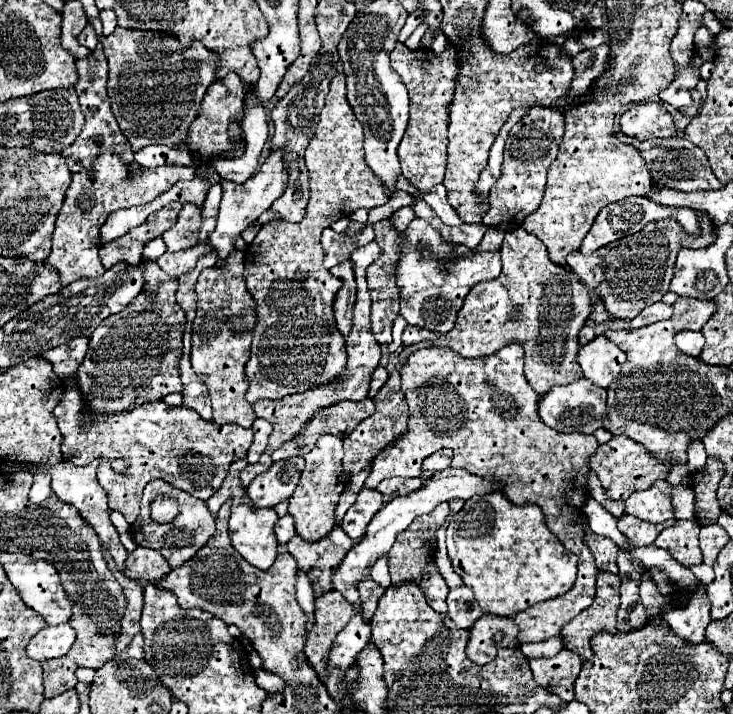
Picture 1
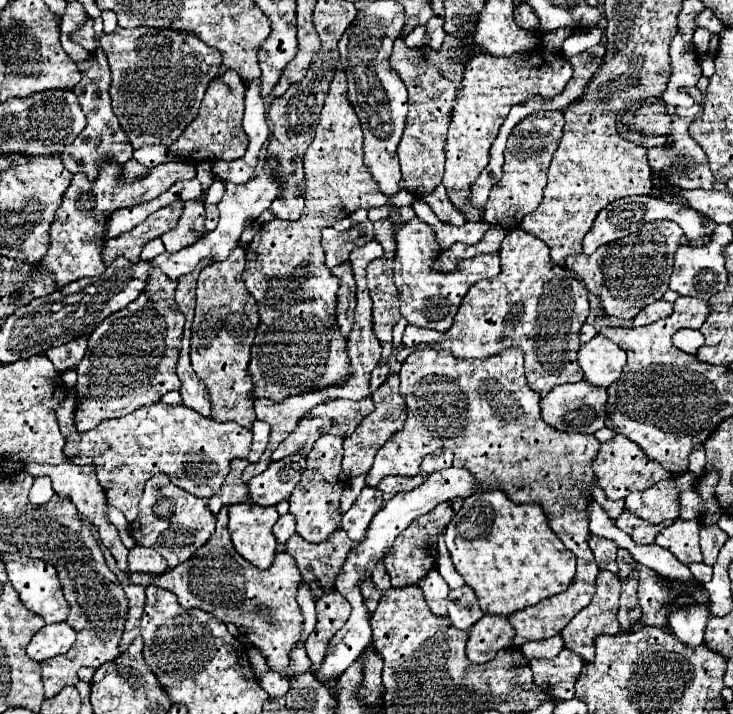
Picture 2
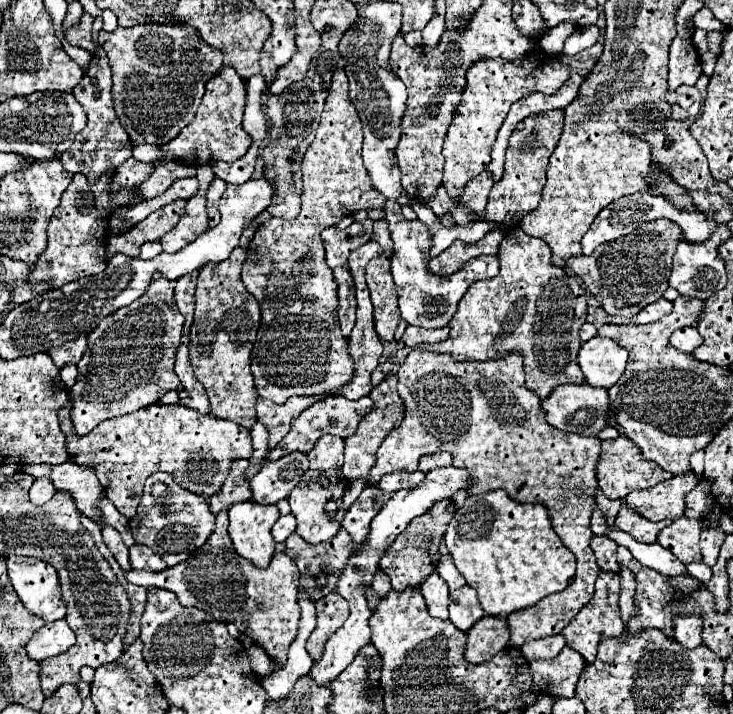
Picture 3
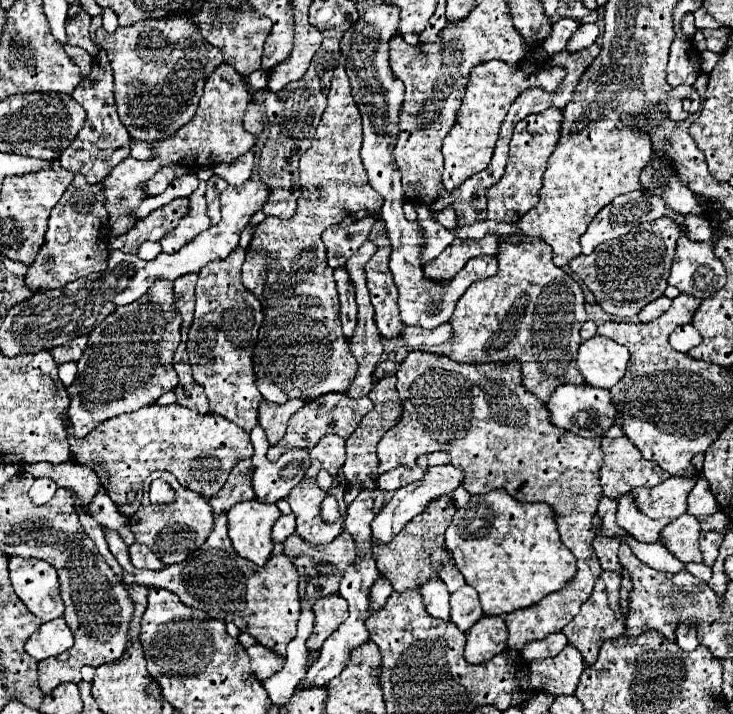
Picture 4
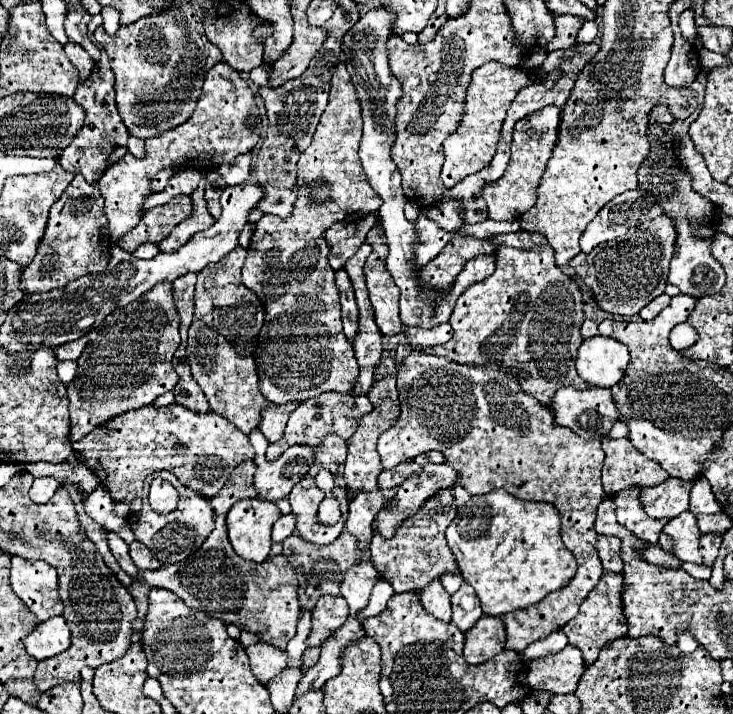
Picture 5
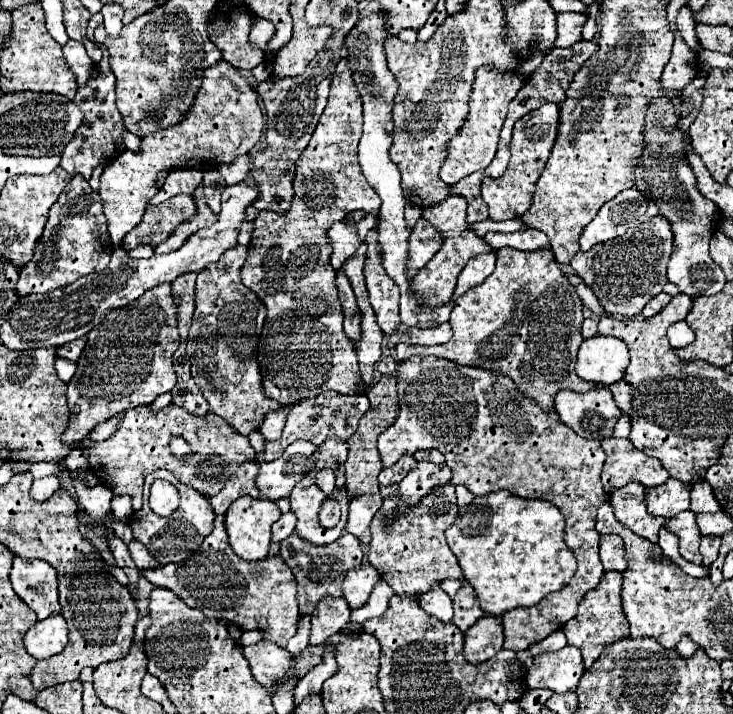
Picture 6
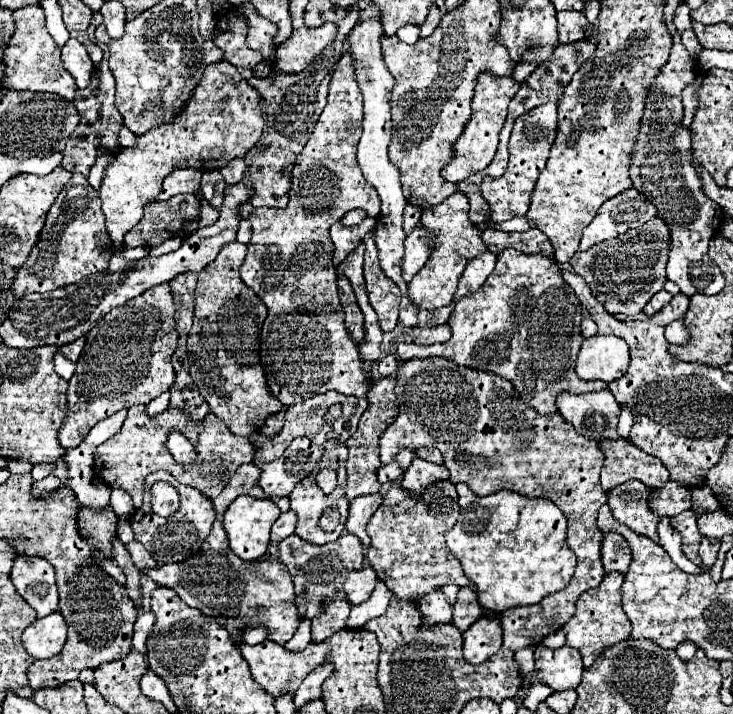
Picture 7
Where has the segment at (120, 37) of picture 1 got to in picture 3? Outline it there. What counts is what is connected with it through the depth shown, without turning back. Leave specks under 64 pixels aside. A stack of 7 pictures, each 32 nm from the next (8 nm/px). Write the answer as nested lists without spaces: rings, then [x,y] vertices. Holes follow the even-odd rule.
[[[138,24],[132,28],[118,26],[114,32],[102,30],[98,34],[98,44],[110,60],[114,110],[132,144],[166,144],[168,140],[174,140],[196,116],[206,82],[222,68],[222,52],[204,44],[198,32],[184,24]]]

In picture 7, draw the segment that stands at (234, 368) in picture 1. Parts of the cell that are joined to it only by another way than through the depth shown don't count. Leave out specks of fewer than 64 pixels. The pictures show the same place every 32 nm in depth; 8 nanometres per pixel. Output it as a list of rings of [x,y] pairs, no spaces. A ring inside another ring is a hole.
[[[240,242],[226,244],[218,258],[198,274],[194,324],[188,334],[190,374],[214,412],[238,436],[258,432],[264,420],[282,410],[278,398],[266,388],[264,370],[258,356],[260,328],[266,320],[262,300],[244,286],[238,268],[246,256],[246,246]]]

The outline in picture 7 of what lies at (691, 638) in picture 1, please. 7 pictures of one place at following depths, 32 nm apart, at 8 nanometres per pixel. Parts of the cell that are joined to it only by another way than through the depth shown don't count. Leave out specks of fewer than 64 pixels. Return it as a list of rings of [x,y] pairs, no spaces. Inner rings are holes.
[[[684,640],[678,648],[676,648],[676,654],[682,658],[682,660],[690,660],[692,656],[694,656],[694,652],[698,650],[698,646],[694,644],[694,642],[690,642],[690,640]]]

